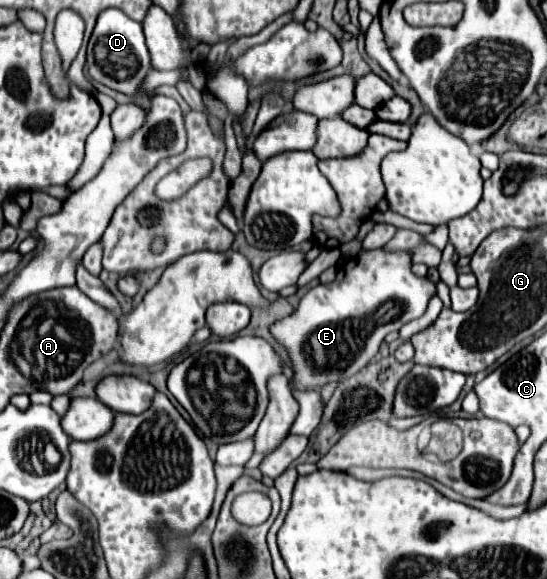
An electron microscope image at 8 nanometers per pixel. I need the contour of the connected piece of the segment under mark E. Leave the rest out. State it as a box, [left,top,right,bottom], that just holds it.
[271,248,435,390]

